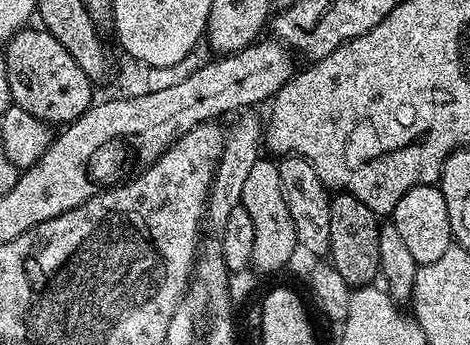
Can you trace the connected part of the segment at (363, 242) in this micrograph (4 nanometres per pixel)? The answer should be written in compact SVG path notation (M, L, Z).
M335 192L330 198L332 211L332 243L328 254L329 264L333 265L344 283L352 287L361 287L377 282L380 277L380 224L379 214L372 211L356 199L351 193Z

